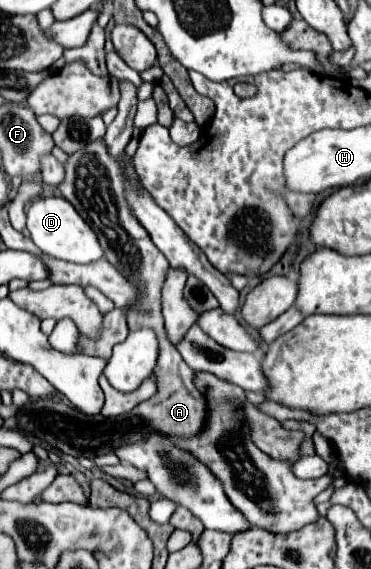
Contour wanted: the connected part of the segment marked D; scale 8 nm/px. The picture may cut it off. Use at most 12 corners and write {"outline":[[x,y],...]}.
{"outline":[[63,197],[27,211],[33,243],[55,259],[103,257],[93,229]]}

